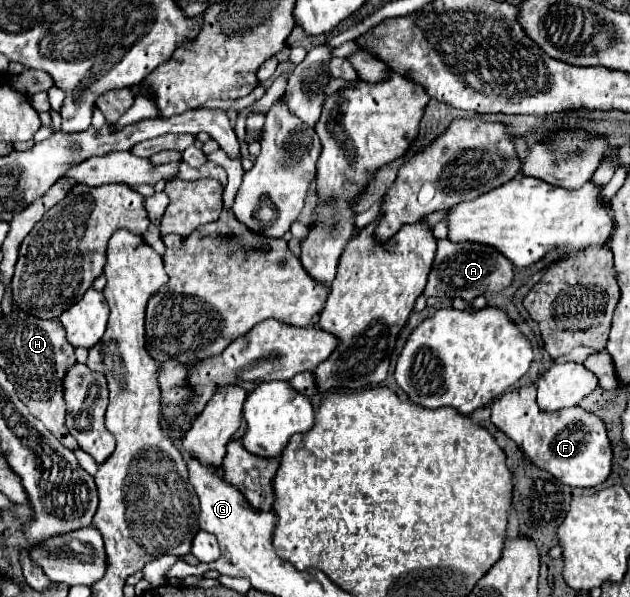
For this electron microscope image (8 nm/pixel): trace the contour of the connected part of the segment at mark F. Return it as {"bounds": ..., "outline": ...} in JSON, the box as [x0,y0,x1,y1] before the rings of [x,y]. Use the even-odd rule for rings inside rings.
{"bounds":[490,385,612,487],"outline":[[[534,385],[506,391],[492,401],[490,409],[492,423],[514,439],[536,467],[552,473],[560,483],[570,487],[596,487],[612,473],[612,443],[604,421],[596,413],[586,411],[580,405],[560,411],[542,411],[536,403]]]}

